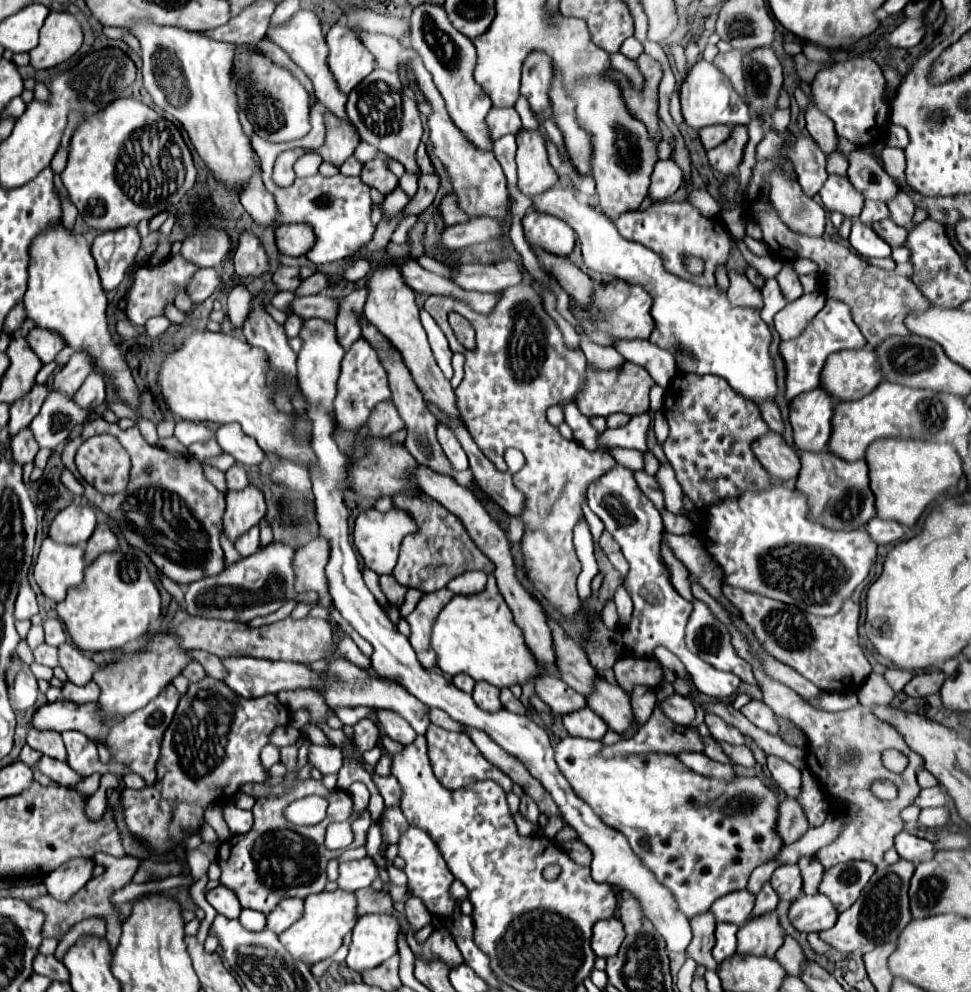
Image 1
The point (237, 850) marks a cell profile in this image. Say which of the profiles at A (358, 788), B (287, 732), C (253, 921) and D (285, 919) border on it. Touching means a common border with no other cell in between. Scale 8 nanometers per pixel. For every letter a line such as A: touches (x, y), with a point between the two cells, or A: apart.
A: touches (352, 799)
B: touches (288, 745)
C: touches (255, 909)
D: touches (283, 898)

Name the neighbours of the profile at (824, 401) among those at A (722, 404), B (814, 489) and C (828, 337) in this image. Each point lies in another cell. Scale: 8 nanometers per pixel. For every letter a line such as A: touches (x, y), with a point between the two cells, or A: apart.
A: apart
B: touches (813, 450)
C: touches (805, 392)

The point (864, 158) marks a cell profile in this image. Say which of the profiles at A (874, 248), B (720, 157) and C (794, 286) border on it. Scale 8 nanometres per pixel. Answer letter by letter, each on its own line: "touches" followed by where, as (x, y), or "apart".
A: apart
B: apart
C: apart

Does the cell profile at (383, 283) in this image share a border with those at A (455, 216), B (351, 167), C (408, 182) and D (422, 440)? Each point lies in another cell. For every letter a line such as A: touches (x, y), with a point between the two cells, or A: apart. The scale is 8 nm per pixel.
A: apart
B: apart
C: apart
D: touches (409, 373)

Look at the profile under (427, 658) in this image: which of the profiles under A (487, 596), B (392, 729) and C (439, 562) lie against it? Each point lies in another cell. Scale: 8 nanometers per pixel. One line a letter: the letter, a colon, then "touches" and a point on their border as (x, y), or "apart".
A: touches (431, 630)
B: apart
C: touches (434, 591)

